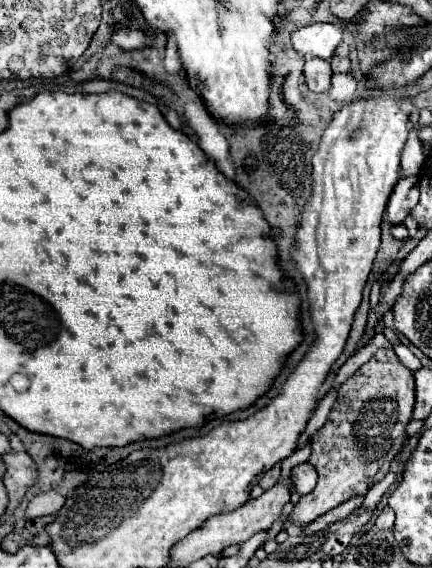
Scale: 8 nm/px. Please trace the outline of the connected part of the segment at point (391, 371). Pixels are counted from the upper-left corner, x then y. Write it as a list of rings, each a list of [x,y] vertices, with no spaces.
[[[378,349],[368,363],[364,363],[346,383],[340,385],[338,397],[330,409],[330,415],[320,431],[316,431],[310,437],[310,463],[318,471],[318,485],[312,493],[302,495],[300,501],[294,505],[294,511],[290,515],[290,521],[294,525],[308,525],[316,517],[328,513],[330,509],[342,505],[344,501],[356,497],[356,495],[366,495],[368,489],[382,481],[388,475],[390,463],[394,457],[400,453],[404,441],[406,441],[406,425],[412,419],[412,409],[414,409],[414,375],[408,367],[402,365],[394,349]]]

